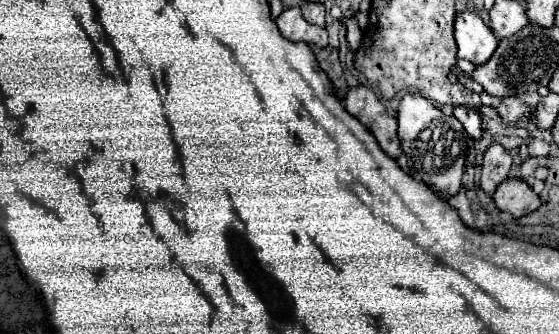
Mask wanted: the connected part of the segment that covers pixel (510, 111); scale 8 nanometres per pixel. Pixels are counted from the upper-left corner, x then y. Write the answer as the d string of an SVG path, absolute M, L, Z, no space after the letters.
M510 97L510 99L504 99L504 103L498 105L498 113L508 119L508 121L516 121L520 119L520 115L530 115L534 111L530 111L524 103L520 103L516 97Z

